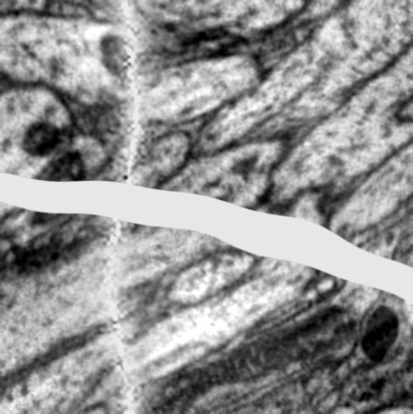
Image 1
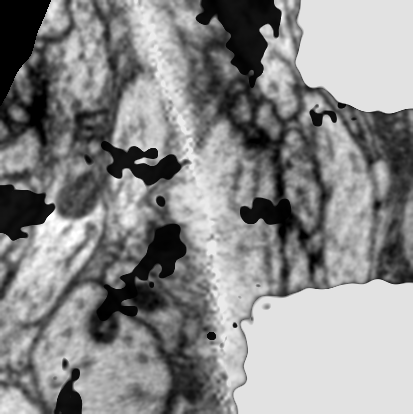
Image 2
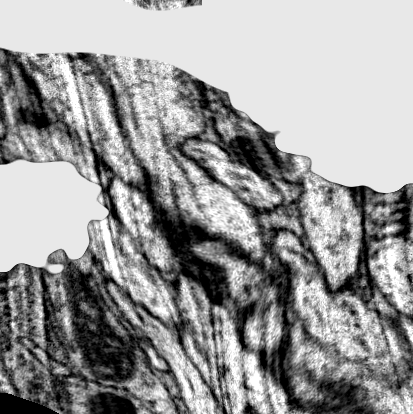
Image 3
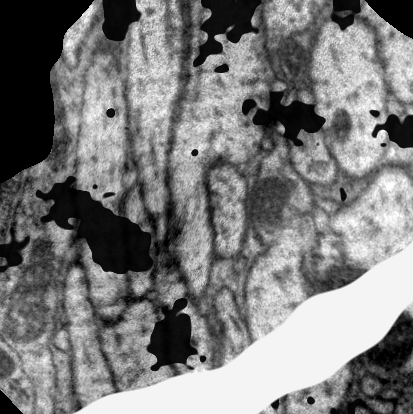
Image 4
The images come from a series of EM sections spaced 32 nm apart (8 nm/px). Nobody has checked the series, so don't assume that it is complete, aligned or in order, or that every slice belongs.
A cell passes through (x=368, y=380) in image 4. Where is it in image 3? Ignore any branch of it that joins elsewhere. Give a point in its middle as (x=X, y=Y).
(x=380, y=214)

